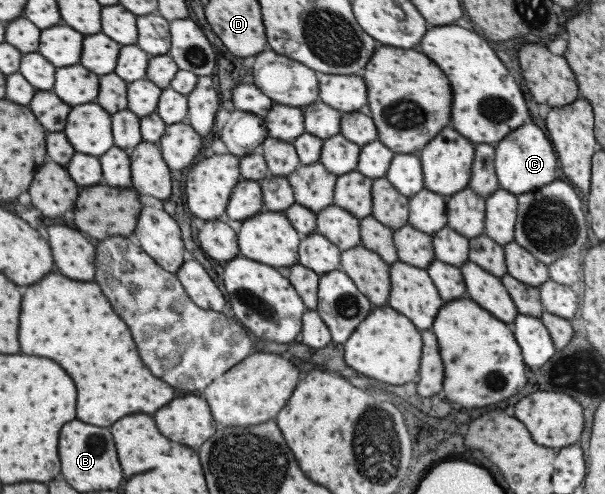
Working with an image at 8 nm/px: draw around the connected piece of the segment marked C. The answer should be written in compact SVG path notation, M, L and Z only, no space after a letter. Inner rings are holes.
M527 123L512 130L494 148L494 170L500 189L519 195L552 182L557 172L556 159L557 154L550 139L534 123Z

